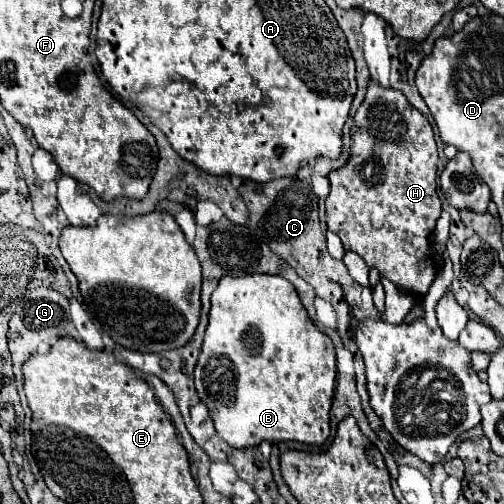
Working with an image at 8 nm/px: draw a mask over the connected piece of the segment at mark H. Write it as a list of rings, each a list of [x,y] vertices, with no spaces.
[[[370,81],[368,85],[368,93],[366,93],[366,99],[364,103],[360,105],[356,117],[354,117],[356,125],[352,127],[352,139],[354,139],[354,145],[352,145],[352,155],[348,159],[348,163],[342,167],[342,169],[336,169],[328,175],[330,179],[330,195],[326,197],[326,223],[328,223],[328,231],[336,233],[344,245],[346,251],[354,251],[358,253],[368,267],[374,267],[378,269],[380,277],[386,277],[388,281],[392,281],[394,285],[398,285],[400,289],[408,291],[408,293],[418,293],[418,295],[426,295],[434,277],[436,277],[436,259],[434,259],[434,251],[432,251],[432,231],[436,227],[436,219],[440,217],[442,213],[442,201],[436,193],[436,163],[438,163],[438,153],[436,153],[436,143],[434,143],[434,133],[432,133],[432,127],[428,123],[428,119],[418,111],[414,109],[406,97],[402,97],[402,93],[398,93],[396,89],[386,89],[374,81]]]

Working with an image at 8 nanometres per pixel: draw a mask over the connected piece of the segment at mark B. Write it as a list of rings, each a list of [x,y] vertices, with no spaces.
[[[244,275],[218,281],[212,293],[210,323],[194,369],[200,401],[208,407],[218,437],[234,449],[252,449],[262,441],[298,441],[322,445],[330,435],[330,407],[336,379],[336,351],[326,333],[308,317],[290,281],[278,275]]]

